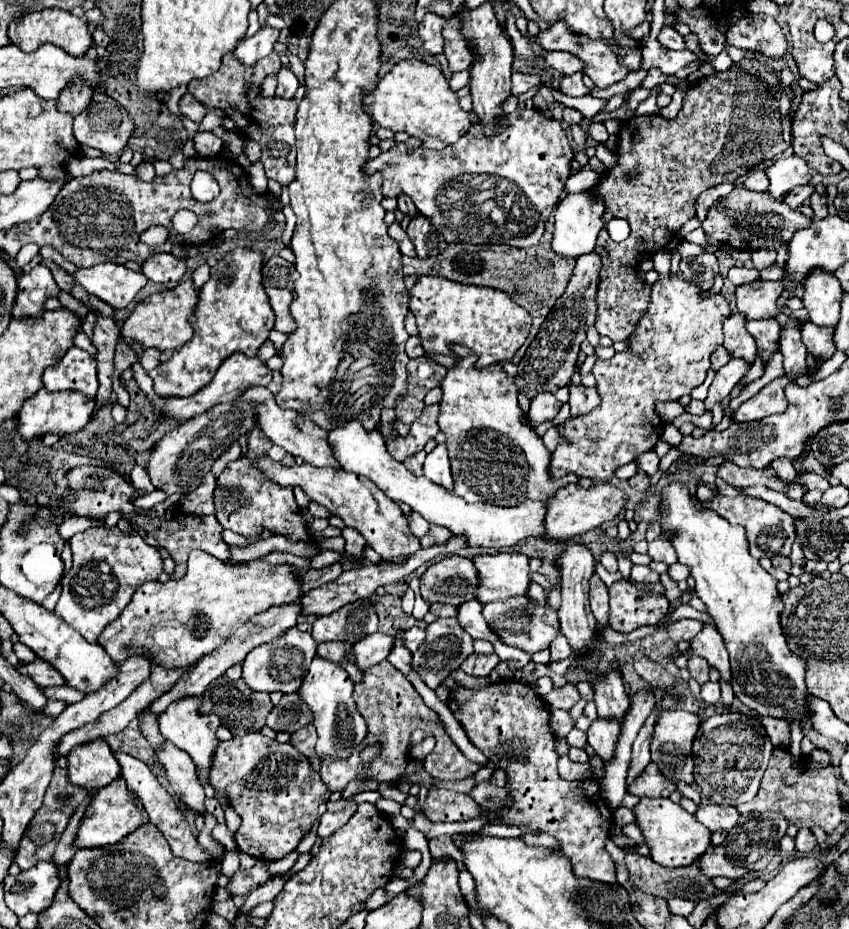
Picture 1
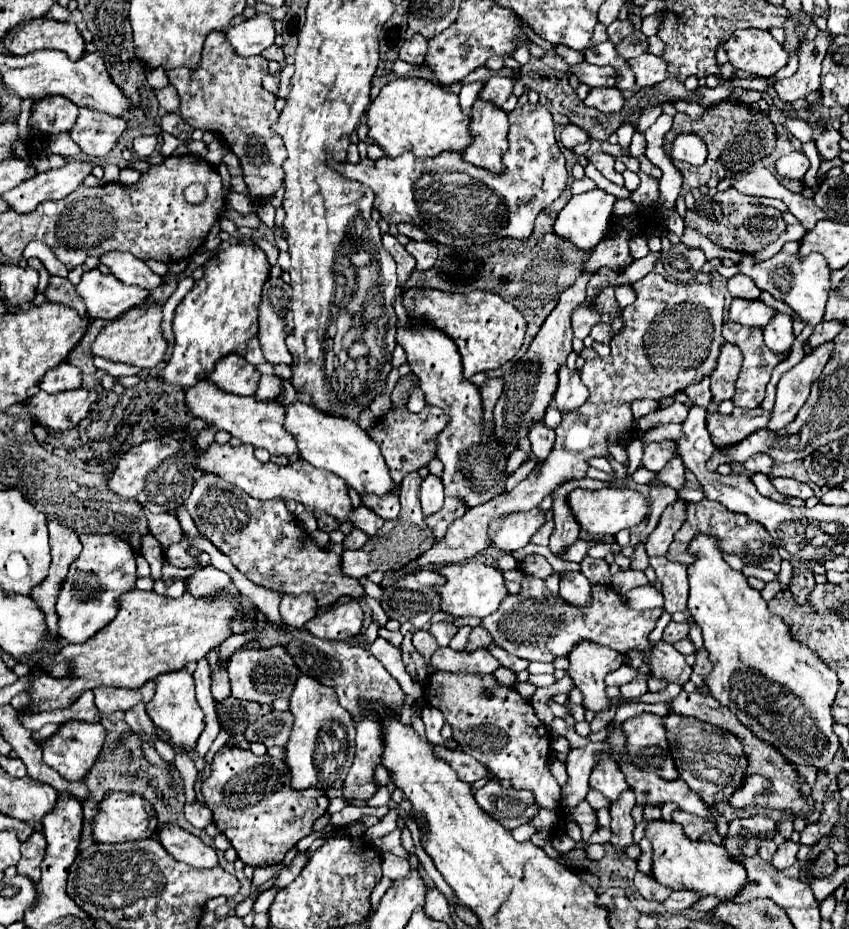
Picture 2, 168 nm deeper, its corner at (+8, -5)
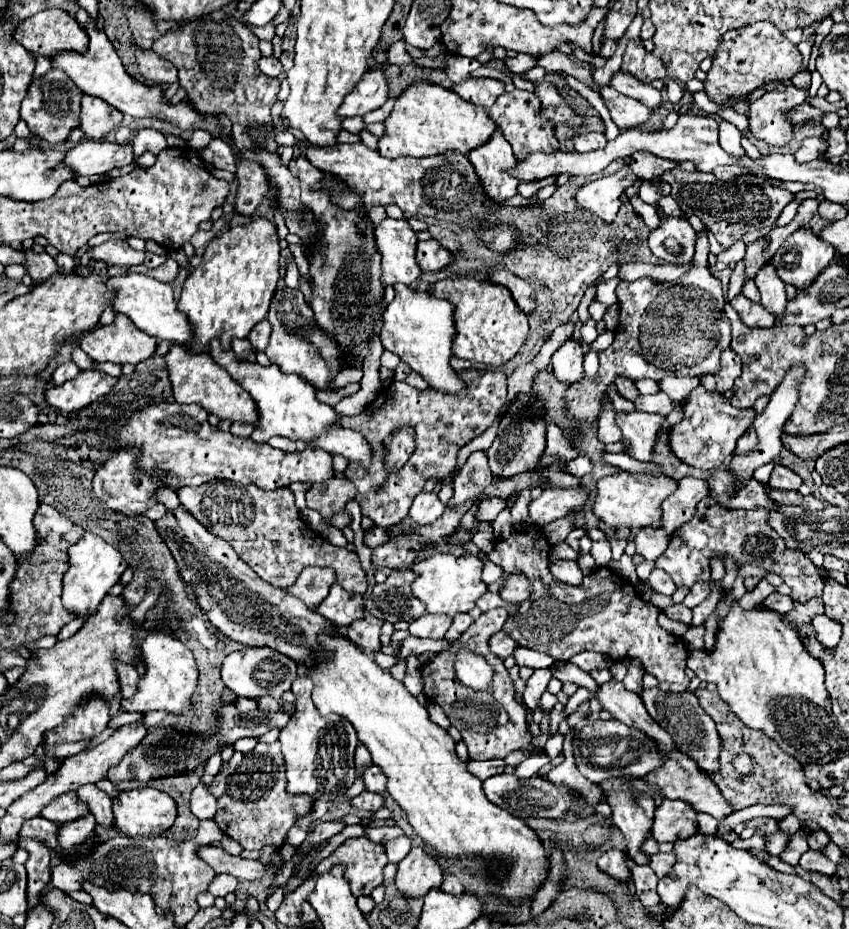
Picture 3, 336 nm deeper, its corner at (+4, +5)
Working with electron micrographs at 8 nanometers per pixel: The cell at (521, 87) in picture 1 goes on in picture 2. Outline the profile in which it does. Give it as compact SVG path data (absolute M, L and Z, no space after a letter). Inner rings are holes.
M493 76L491 80L485 82L483 90L479 92L479 98L485 102L495 104L497 108L503 106L503 102L511 96L513 92L513 80L511 78L503 78L503 76Z

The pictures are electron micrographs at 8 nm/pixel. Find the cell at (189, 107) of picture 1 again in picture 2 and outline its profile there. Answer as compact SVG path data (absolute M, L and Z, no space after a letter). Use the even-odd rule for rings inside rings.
M167 84L165 88L155 90L155 96L157 96L157 100L159 100L159 106L165 108L167 112L175 112L175 110L179 108L179 96L177 96L177 92L175 92L175 86Z

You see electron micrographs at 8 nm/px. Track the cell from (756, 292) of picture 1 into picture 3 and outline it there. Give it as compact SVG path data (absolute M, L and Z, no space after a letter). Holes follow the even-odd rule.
M743 294L735 296L731 300L731 306L739 312L741 320L747 326L757 326L757 328L769 328L775 324L775 318L763 308L761 302L751 302L749 298L743 298Z

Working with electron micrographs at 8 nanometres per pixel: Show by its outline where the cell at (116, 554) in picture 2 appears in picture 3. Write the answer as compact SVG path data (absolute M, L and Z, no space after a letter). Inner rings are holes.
M85 532L83 538L79 538L79 542L69 550L69 570L63 576L63 606L77 618L89 618L95 614L105 594L121 580L125 568L127 562L115 546L107 544L93 532Z

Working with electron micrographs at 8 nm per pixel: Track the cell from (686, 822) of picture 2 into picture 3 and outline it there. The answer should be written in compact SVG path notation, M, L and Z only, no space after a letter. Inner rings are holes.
M663 800L661 806L657 806L655 810L655 818L653 818L653 836L657 842L673 842L675 838L689 838L693 834L697 834L697 810L691 810L691 806L687 806L687 802L683 800Z

